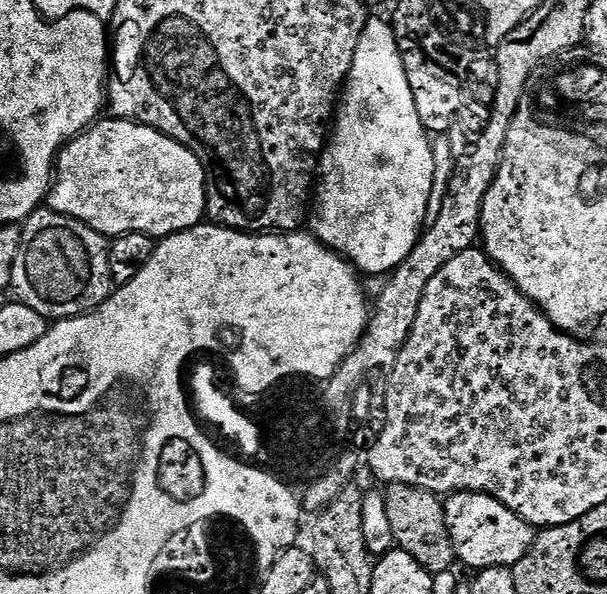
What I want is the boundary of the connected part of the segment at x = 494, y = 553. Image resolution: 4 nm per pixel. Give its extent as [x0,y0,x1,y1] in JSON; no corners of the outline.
[444,493,533,571]

